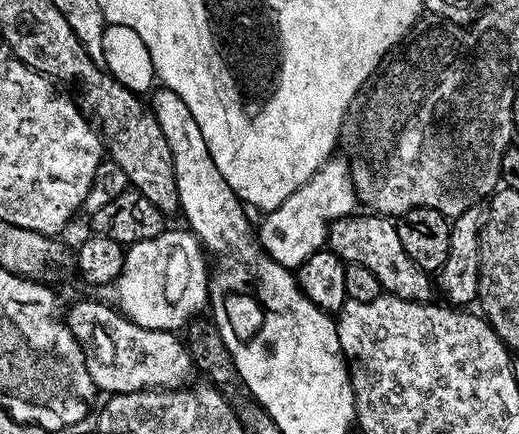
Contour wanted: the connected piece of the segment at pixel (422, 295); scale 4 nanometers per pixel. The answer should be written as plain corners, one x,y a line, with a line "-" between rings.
388,215
360,216
339,217
331,222
328,227
327,248
337,253
345,263
363,263
369,271
374,271
385,294
407,301
431,302
434,297
433,278
429,270
418,267
418,263
414,263
414,259
406,255
402,248
402,239
398,239
395,220

